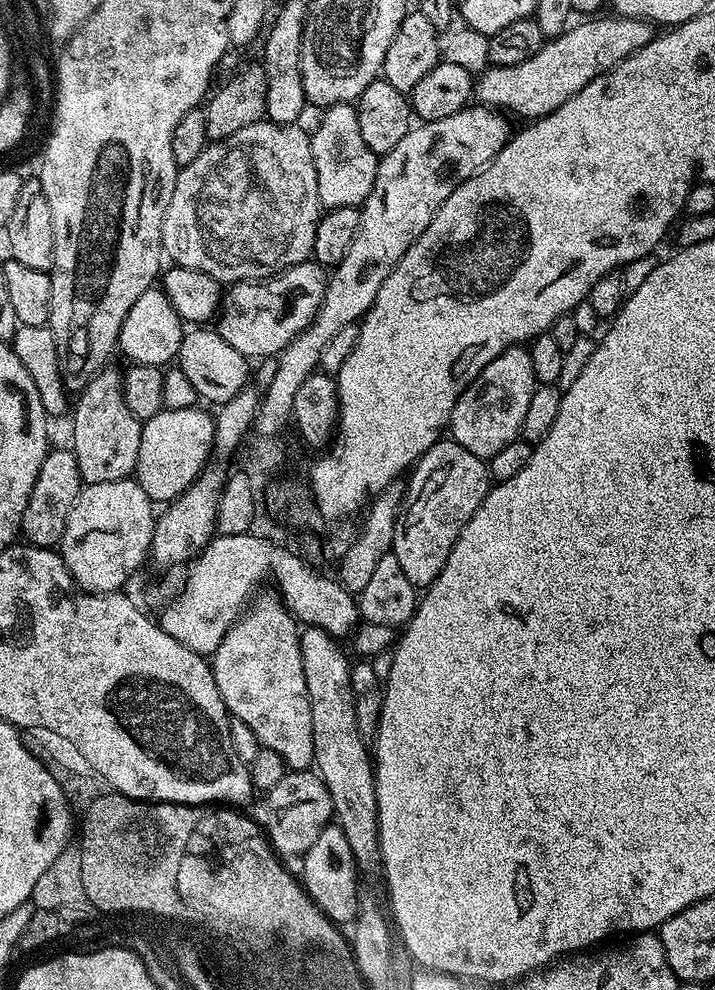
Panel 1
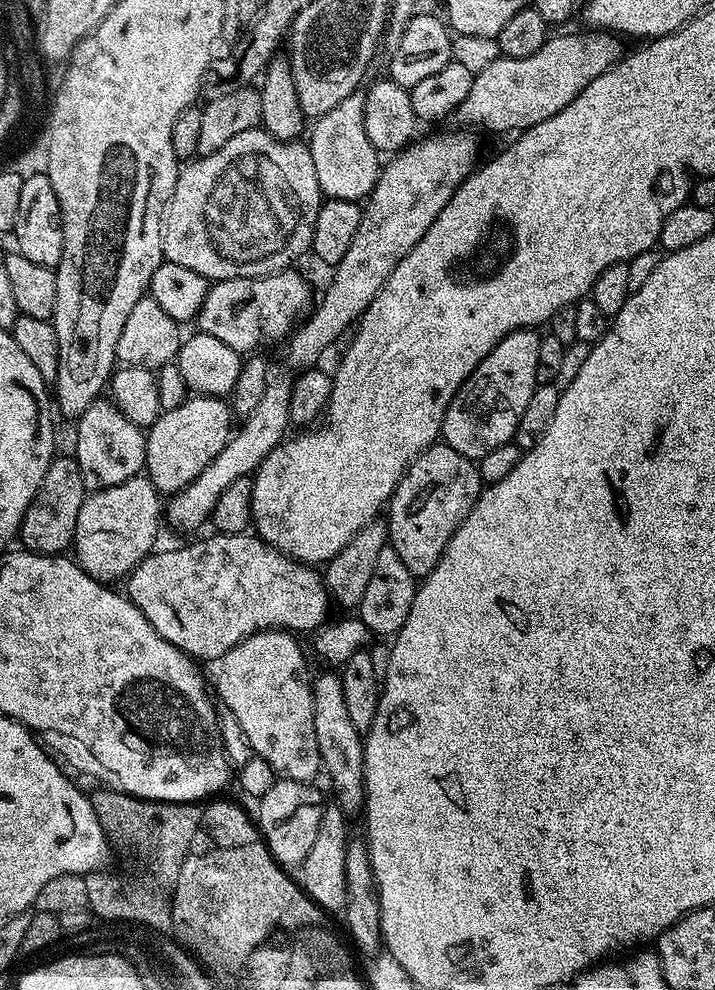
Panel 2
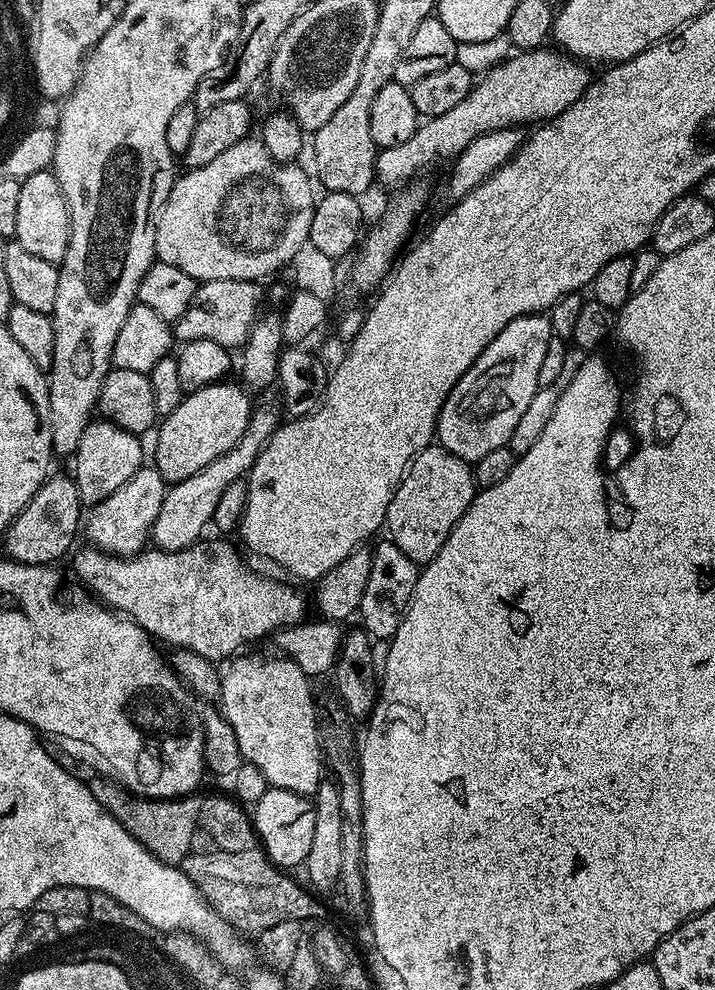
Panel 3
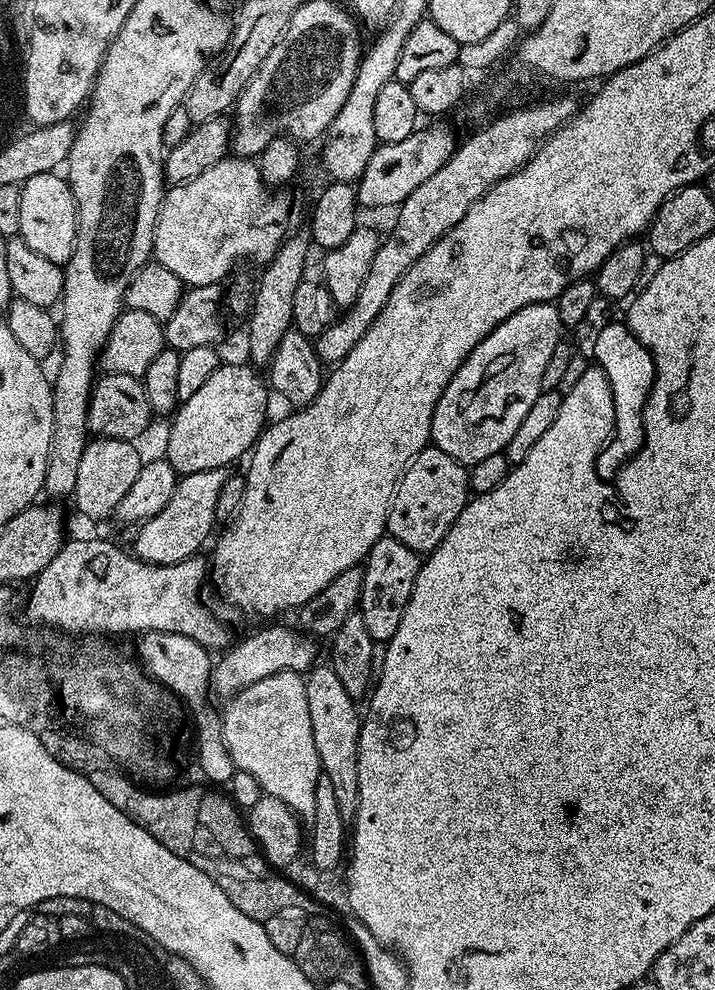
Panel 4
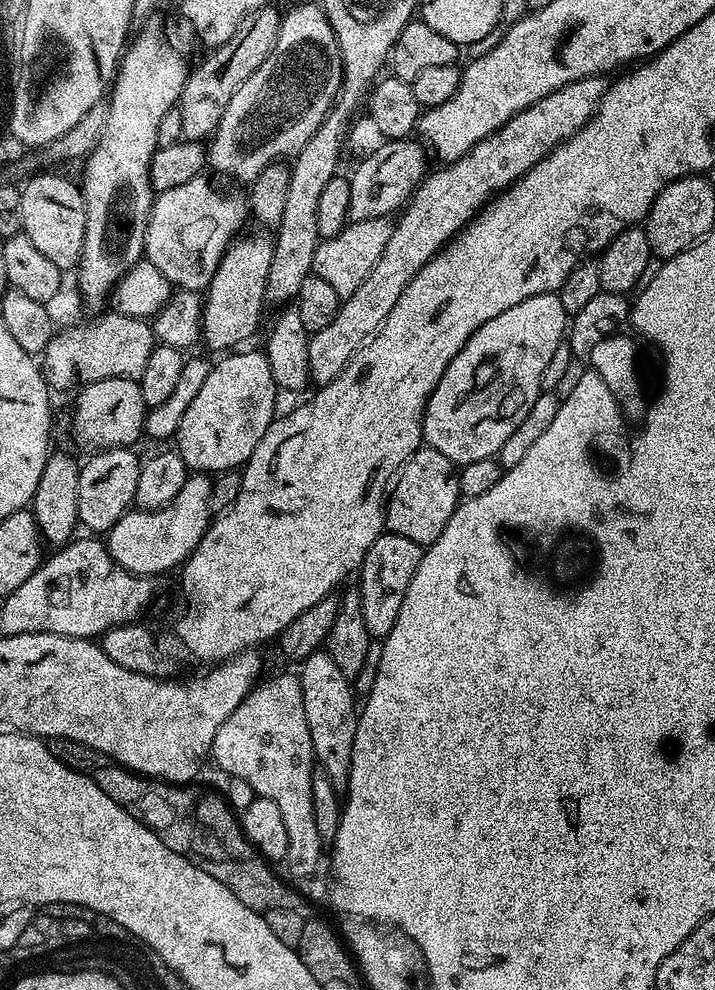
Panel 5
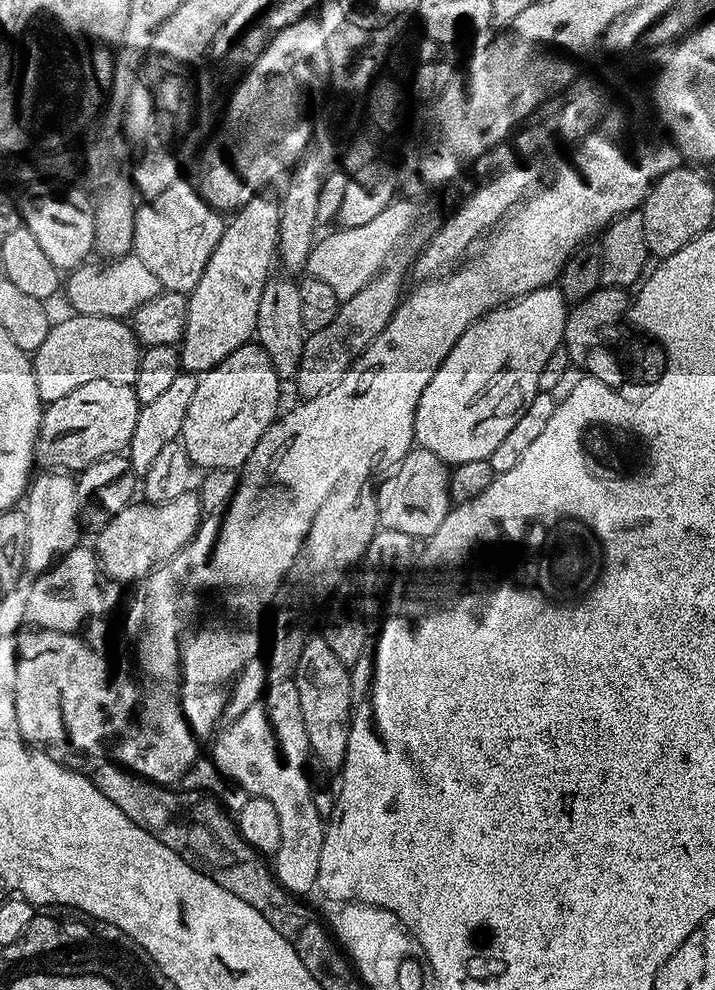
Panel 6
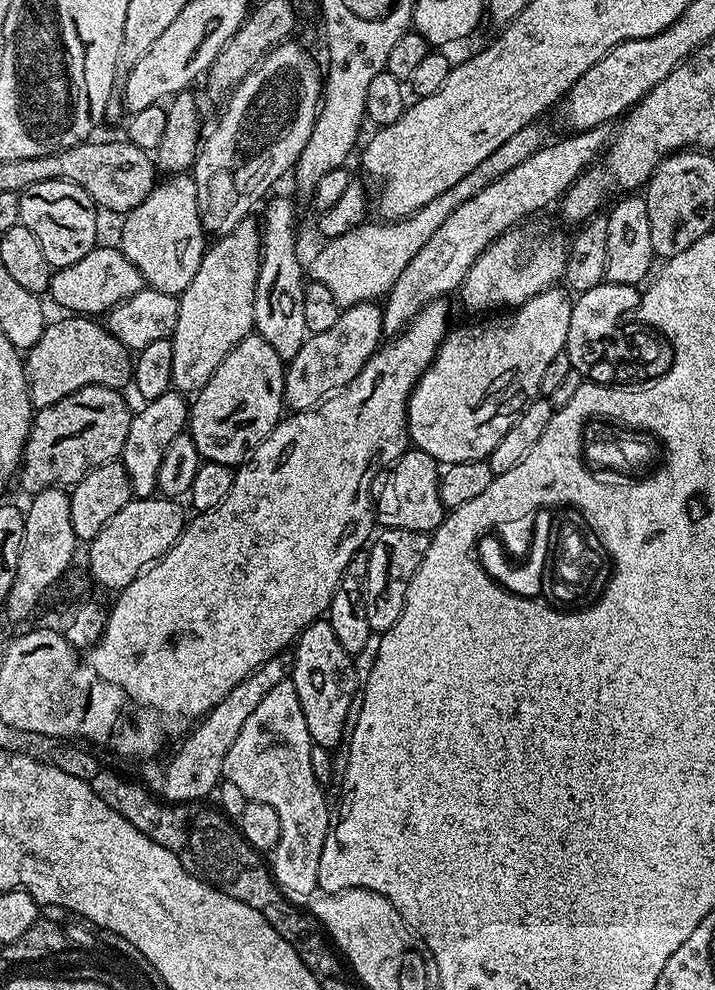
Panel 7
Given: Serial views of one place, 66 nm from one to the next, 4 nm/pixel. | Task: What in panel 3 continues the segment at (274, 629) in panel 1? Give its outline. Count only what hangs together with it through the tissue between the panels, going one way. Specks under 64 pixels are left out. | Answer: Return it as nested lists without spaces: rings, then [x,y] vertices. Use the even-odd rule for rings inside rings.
[[[233,659],[229,668],[223,669],[219,702],[234,730],[241,757],[258,766],[271,787],[315,797],[322,782],[322,753],[318,711],[312,701],[313,681],[292,660],[240,659]]]

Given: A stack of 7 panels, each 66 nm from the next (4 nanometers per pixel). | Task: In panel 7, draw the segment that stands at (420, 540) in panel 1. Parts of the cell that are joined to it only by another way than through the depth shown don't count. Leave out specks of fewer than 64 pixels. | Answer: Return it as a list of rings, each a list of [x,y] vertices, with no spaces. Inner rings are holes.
[[[419,450],[403,452],[375,489],[375,523],[381,529],[418,530],[429,534],[435,532],[436,527],[441,524],[446,515],[442,498],[438,498],[440,470],[441,465],[434,458],[430,458],[430,454]]]

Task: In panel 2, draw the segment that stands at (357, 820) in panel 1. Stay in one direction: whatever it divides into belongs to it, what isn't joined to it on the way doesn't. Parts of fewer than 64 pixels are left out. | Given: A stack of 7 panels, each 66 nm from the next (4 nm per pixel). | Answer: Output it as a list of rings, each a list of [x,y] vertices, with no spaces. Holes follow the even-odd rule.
[[[324,670],[320,677],[311,681],[312,701],[315,706],[315,737],[325,775],[334,786],[334,800],[346,814],[359,813],[364,804],[364,748],[361,733],[354,730],[342,698],[342,682],[332,670]]]

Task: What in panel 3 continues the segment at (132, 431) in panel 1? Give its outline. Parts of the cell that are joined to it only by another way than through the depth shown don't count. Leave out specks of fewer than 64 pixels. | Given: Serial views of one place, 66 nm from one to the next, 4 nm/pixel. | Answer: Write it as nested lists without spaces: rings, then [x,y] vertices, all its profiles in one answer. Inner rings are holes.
[[[103,418],[93,419],[92,423],[86,426],[82,442],[78,442],[78,450],[74,454],[74,479],[81,505],[94,506],[110,498],[110,494],[114,494],[118,486],[126,486],[126,482],[134,478],[134,474],[145,463],[144,448],[140,445],[140,440],[141,437],[137,433],[122,430],[117,424]]]

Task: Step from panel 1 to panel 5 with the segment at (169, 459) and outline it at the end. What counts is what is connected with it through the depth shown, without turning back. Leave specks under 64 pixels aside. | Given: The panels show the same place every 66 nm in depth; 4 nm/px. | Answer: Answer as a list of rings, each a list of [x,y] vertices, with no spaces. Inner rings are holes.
[[[244,350],[233,351],[213,363],[202,390],[198,390],[186,414],[182,414],[174,448],[193,473],[219,474],[247,464],[250,454],[254,454],[254,446],[262,442],[262,434],[266,434],[278,415],[278,389],[274,374],[270,374],[267,355],[263,351],[240,351]]]

